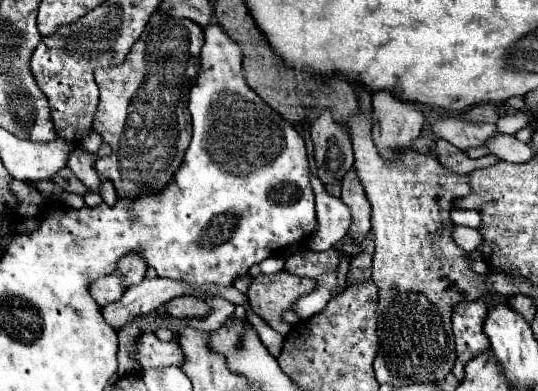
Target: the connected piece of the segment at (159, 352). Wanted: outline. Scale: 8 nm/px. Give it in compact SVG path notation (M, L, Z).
M143 333L141 339L137 341L137 359L143 369L165 367L165 365L181 367L185 361L185 355L183 355L177 339L165 343L165 341L157 339L155 333Z

